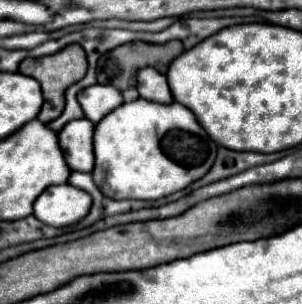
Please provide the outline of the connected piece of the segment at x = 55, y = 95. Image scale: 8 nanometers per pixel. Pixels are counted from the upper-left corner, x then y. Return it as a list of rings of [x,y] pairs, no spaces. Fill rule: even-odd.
[[[70,44],[66,46],[64,50],[52,54],[52,56],[42,56],[42,58],[26,58],[22,64],[20,64],[20,72],[24,76],[30,76],[30,78],[36,78],[42,86],[42,96],[44,96],[44,106],[38,114],[38,120],[40,122],[52,122],[56,120],[62,110],[64,110],[64,92],[68,86],[72,86],[74,82],[82,80],[84,74],[86,74],[86,52],[82,50],[82,46],[78,44]]]

